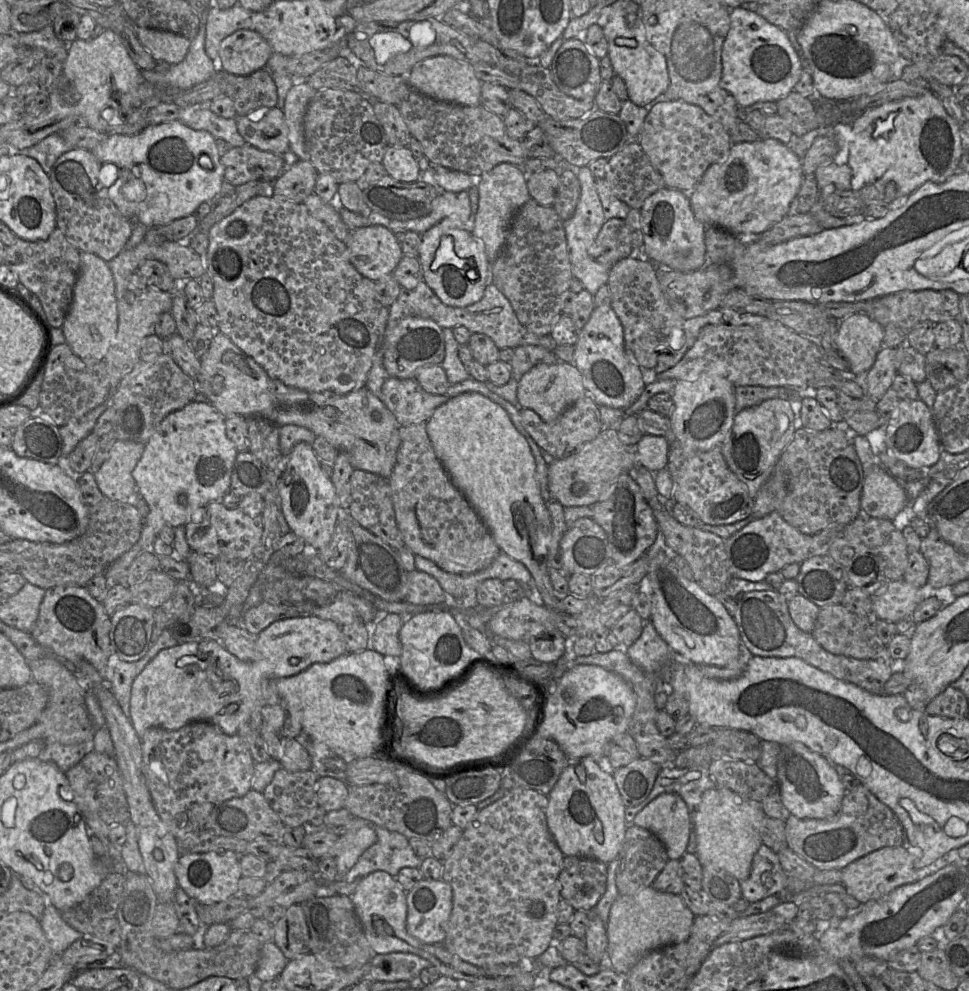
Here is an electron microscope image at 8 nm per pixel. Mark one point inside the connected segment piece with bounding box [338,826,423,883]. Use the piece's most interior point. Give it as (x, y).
(391, 852)

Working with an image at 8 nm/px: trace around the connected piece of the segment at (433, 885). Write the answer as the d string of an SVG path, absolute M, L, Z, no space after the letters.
M423 878L406 892L408 933L426 944L441 944L453 904L453 892L442 879Z

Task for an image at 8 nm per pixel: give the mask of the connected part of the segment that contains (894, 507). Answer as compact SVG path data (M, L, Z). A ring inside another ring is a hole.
M874 465L862 489L862 514L893 520L908 505L907 494L899 482L881 465Z

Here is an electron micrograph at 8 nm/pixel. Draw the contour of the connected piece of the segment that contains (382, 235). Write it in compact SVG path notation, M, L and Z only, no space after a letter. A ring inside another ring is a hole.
M381 225L350 230L345 243L353 266L374 282L392 275L404 255L397 235Z

